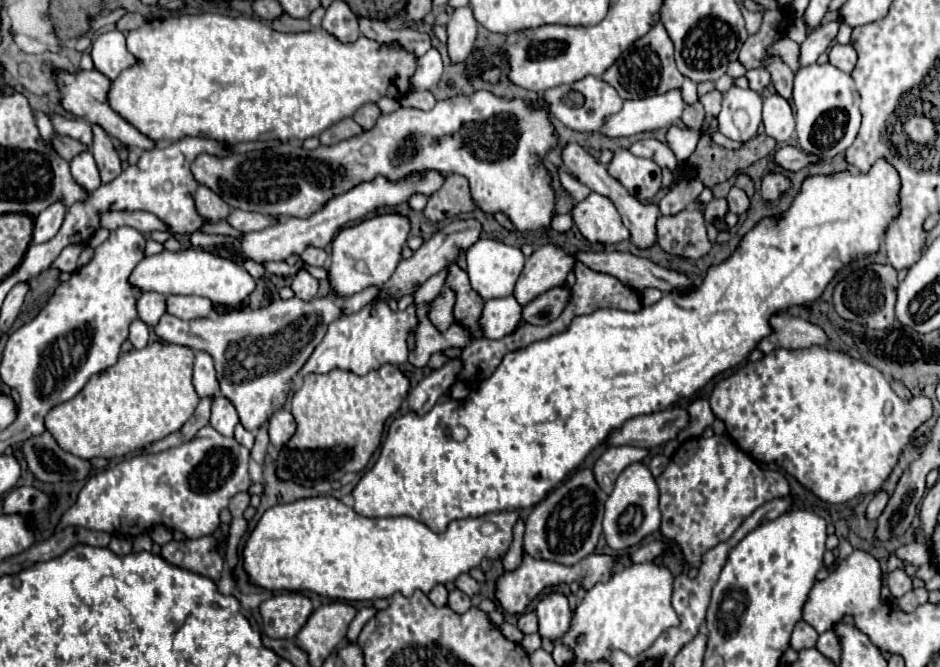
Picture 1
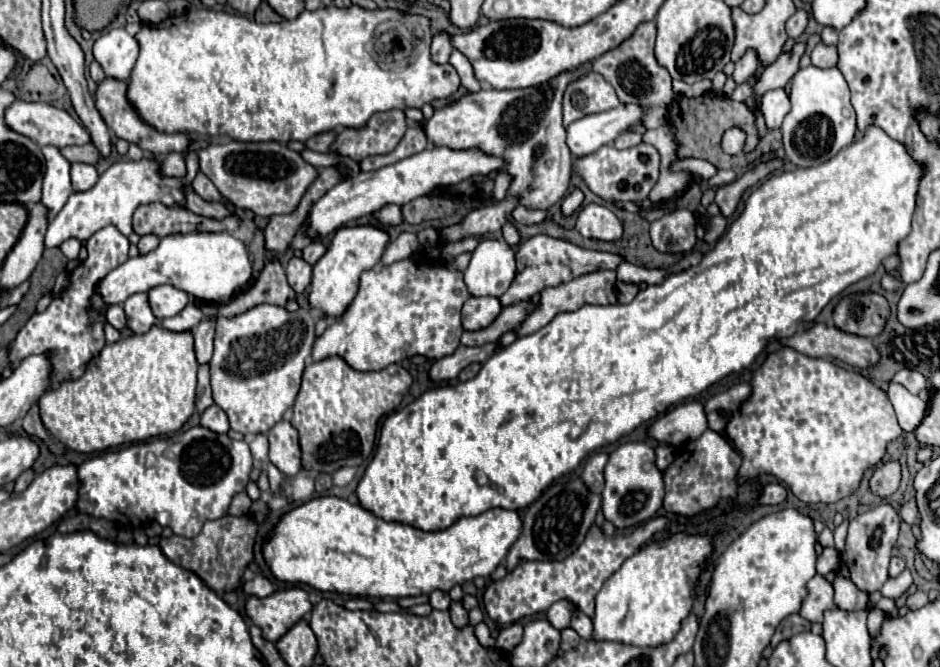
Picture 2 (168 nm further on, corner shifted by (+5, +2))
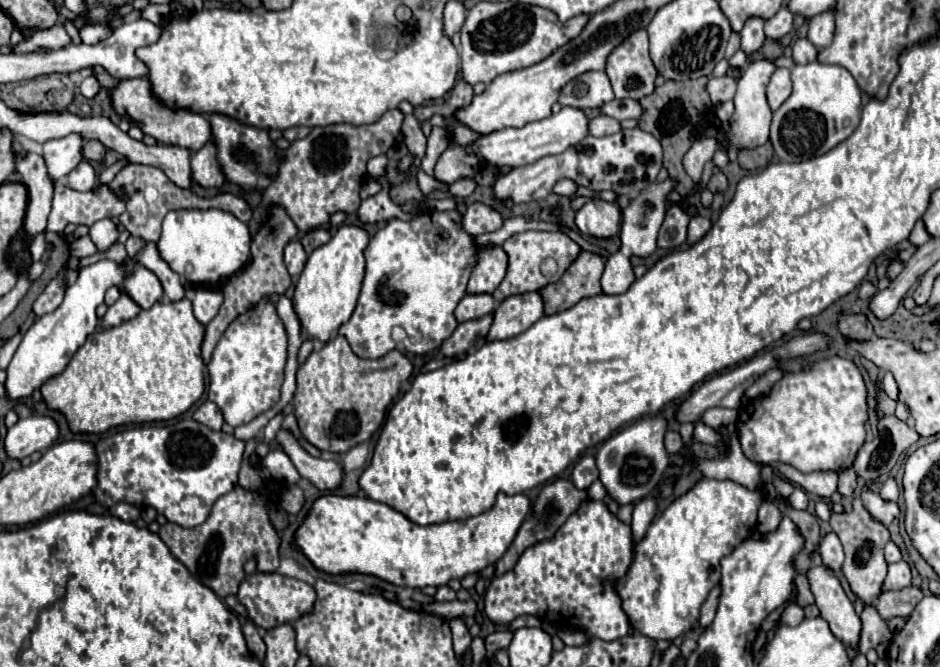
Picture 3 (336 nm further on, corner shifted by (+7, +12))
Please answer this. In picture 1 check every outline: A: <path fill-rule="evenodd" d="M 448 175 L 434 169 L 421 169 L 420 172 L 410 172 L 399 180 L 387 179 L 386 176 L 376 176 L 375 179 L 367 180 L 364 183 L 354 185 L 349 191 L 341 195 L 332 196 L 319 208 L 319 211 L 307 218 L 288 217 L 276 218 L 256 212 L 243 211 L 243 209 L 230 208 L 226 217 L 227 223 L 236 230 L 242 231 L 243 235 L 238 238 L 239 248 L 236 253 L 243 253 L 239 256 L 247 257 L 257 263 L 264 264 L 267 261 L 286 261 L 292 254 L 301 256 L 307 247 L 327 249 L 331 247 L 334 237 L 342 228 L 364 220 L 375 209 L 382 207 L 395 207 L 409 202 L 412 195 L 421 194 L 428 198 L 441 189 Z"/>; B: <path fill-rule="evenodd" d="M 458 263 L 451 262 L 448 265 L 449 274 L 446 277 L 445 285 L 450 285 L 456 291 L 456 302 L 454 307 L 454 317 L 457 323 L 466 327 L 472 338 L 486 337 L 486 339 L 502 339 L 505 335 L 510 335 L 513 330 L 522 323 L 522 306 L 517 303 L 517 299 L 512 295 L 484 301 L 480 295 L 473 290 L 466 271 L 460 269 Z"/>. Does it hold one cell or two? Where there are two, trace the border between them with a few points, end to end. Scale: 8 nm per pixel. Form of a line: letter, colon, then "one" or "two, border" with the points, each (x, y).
A: two, border (281, 218), (274, 224), (270, 224), (260, 230), (249, 231), (243, 234)
B: two, border (484, 301), (477, 322), (482, 335)

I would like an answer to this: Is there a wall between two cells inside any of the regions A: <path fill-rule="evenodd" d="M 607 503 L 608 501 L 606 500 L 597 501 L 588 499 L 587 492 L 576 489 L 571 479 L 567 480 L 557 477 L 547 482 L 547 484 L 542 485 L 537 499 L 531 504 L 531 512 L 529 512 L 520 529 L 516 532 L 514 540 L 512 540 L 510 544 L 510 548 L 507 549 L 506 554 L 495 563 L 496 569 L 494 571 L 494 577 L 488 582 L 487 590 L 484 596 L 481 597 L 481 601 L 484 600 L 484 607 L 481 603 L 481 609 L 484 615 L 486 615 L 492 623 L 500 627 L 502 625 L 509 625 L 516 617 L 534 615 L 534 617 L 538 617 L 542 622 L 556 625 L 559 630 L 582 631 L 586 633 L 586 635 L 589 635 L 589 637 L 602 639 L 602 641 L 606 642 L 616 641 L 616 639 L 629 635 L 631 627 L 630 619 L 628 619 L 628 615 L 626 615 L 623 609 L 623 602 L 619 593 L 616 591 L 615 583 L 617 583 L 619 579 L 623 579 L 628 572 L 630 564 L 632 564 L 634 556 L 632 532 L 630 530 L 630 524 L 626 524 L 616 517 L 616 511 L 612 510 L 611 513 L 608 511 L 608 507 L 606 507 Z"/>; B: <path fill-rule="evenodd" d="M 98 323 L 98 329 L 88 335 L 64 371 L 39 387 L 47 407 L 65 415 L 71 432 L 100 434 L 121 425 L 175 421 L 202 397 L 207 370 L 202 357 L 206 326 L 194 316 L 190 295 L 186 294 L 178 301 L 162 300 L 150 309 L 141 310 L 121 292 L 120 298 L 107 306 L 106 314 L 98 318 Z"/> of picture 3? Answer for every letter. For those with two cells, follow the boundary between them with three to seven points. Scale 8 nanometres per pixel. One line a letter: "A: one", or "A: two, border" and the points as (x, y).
A: two, border (587, 498), (553, 535), (528, 546), (519, 555), (514, 566), (494, 576)
B: two, border (141, 310), (128, 320), (115, 326), (98, 329)

